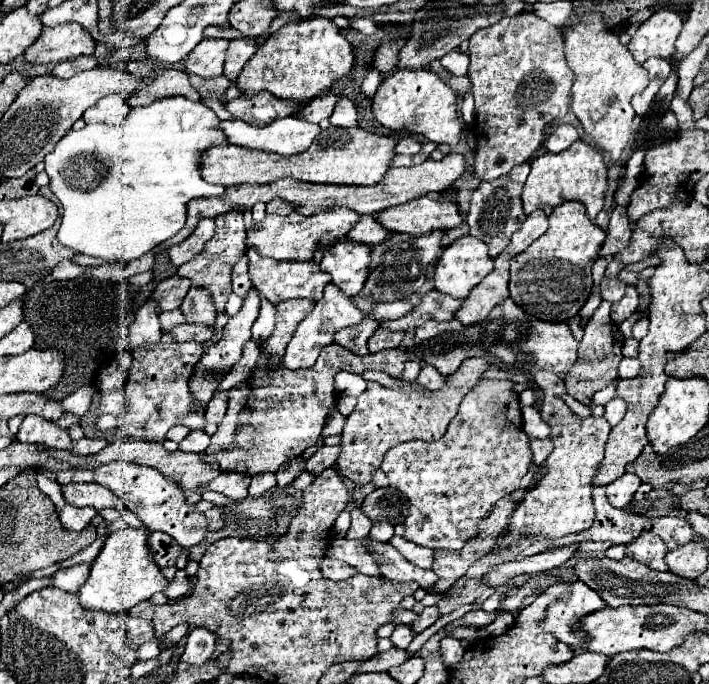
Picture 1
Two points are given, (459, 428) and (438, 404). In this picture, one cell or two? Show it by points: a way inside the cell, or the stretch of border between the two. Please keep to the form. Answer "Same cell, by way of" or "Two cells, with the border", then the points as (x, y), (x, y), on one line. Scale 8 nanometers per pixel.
Two cells, with the border (417, 440), (424, 442), (440, 440), (446, 433), (452, 418), (459, 412), (462, 400), (475, 386)

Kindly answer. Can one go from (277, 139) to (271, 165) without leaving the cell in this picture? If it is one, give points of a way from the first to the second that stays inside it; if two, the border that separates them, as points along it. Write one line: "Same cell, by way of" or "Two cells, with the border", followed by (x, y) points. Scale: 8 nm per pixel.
Two cells, with the border (227, 145), (246, 148), (247, 151), (262, 151), (280, 156), (293, 156), (294, 154), (301, 154), (310, 148), (314, 138), (320, 133), (321, 129)

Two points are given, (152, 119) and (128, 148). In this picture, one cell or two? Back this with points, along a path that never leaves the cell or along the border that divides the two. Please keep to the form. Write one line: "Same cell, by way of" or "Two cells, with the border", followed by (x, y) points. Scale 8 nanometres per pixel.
Same cell, by way of (142, 135)

